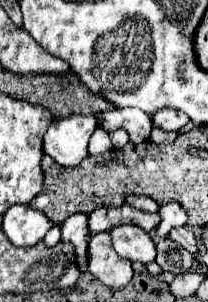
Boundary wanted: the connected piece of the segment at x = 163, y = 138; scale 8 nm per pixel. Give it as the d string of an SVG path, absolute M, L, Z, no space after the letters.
M154 128L152 134L150 134L150 140L152 142L158 142L158 144L170 144L170 142L176 140L176 136L178 136L176 132L162 132L162 130Z

